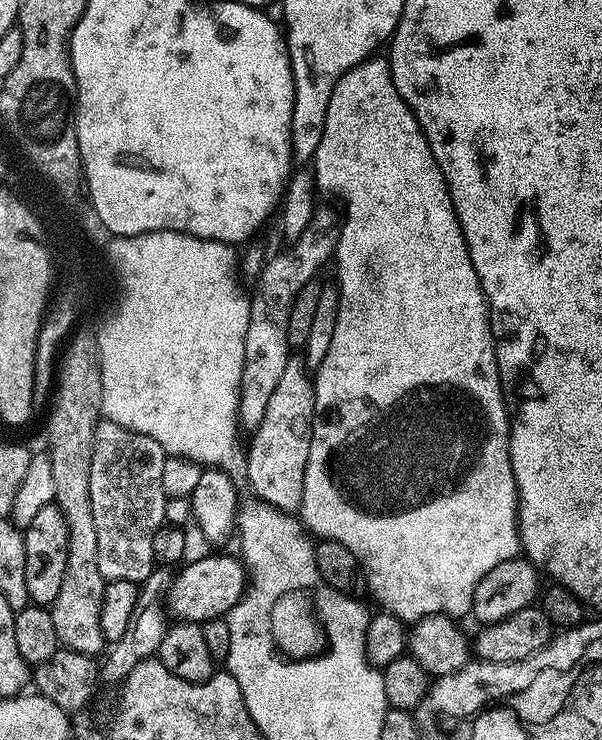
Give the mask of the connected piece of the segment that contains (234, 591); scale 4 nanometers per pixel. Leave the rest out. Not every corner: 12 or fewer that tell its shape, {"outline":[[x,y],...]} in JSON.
{"outline":[[235,555],[179,569],[168,592],[177,621],[227,617],[244,597]]}

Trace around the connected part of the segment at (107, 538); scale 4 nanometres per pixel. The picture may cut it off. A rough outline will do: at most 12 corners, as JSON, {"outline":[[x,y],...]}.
{"outline":[[96,425],[90,506],[105,581],[139,585],[166,523],[162,446]]}

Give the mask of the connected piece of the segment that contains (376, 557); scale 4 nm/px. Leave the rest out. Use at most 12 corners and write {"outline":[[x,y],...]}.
{"outline":[[387,59],[348,196],[298,516],[383,611],[521,551],[488,302]]}

